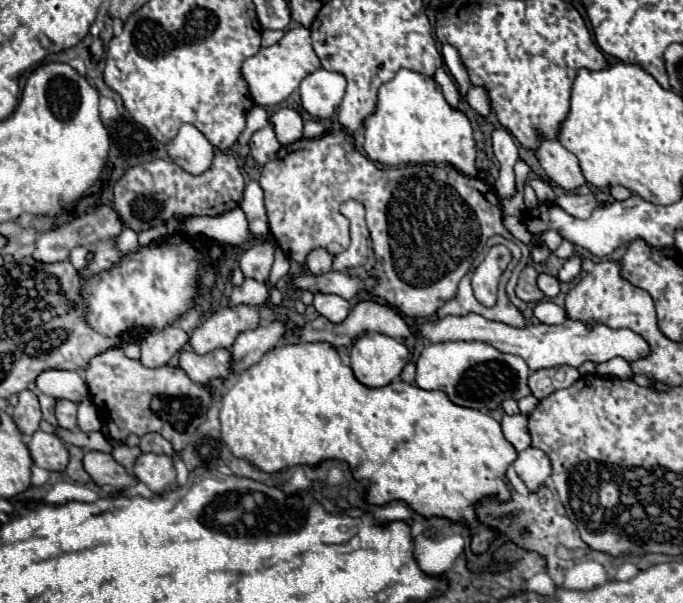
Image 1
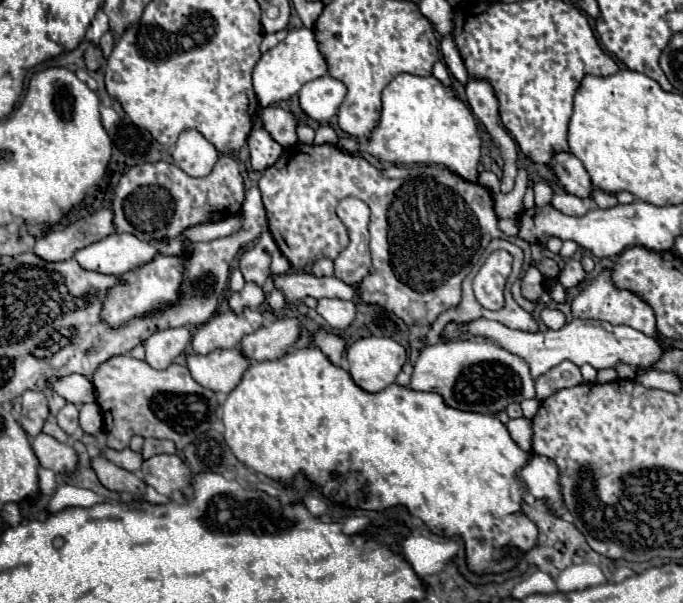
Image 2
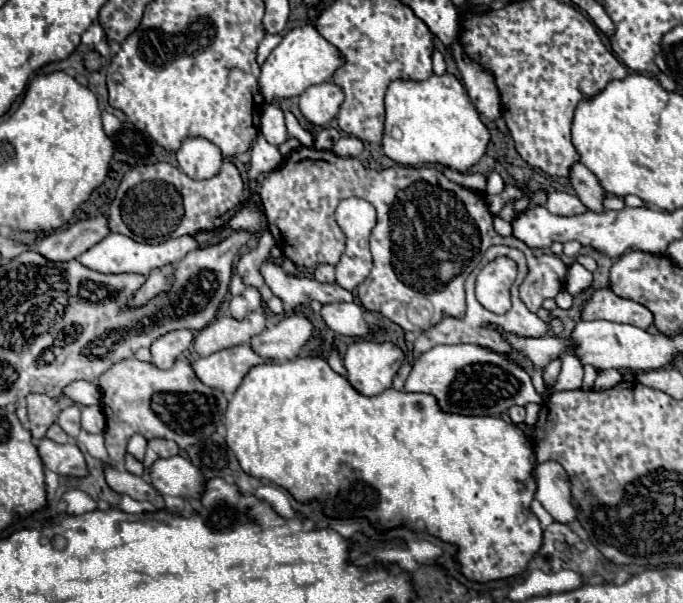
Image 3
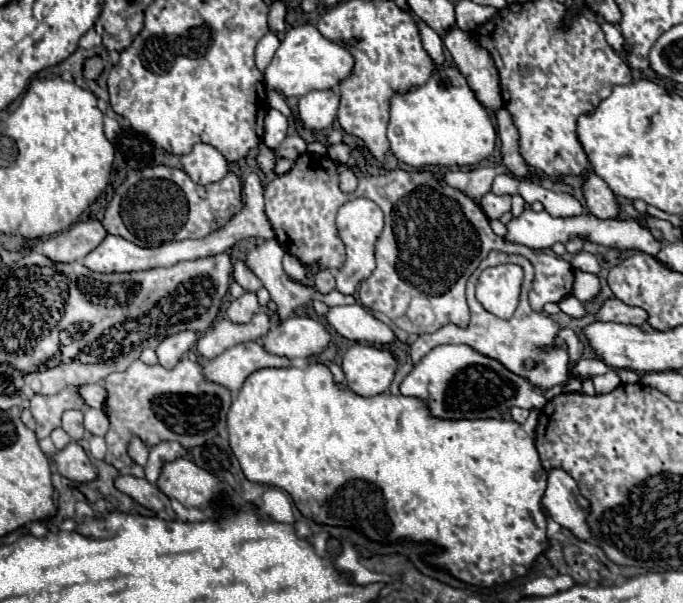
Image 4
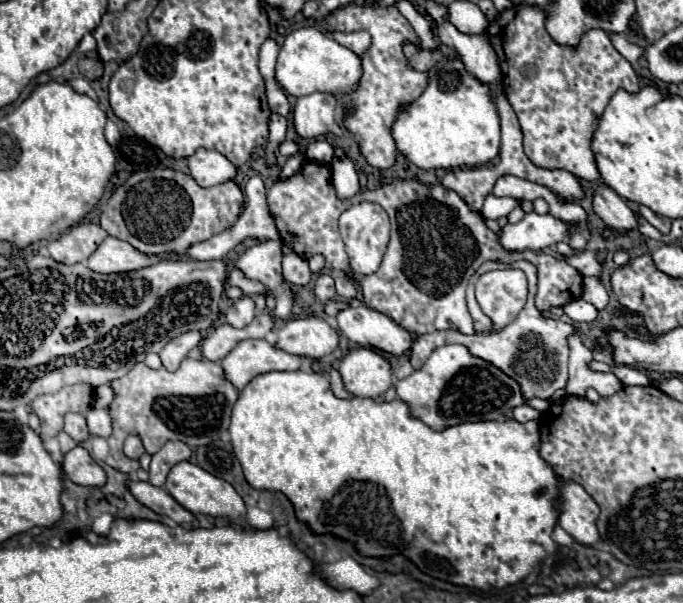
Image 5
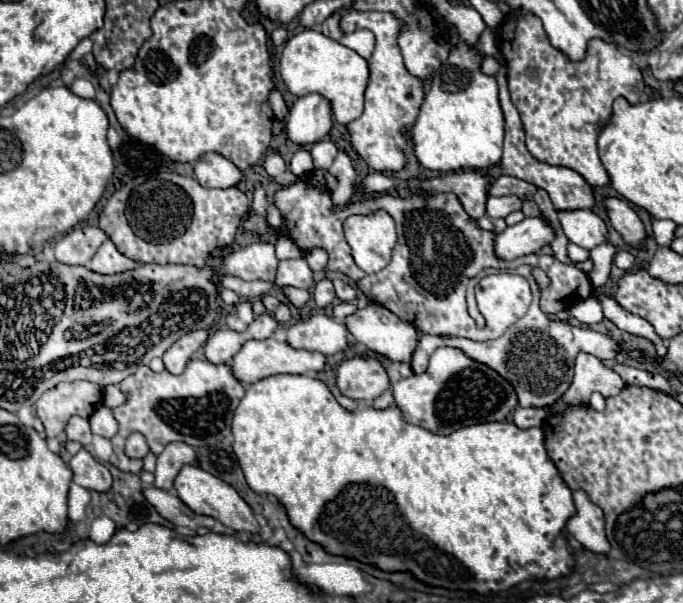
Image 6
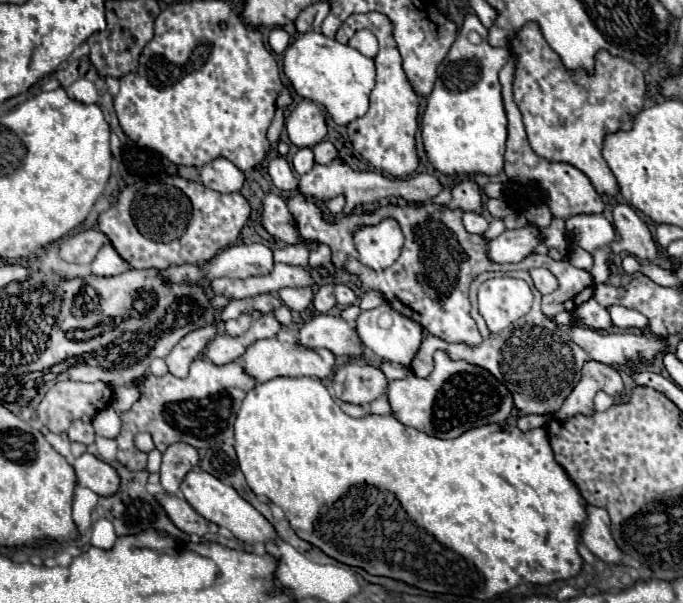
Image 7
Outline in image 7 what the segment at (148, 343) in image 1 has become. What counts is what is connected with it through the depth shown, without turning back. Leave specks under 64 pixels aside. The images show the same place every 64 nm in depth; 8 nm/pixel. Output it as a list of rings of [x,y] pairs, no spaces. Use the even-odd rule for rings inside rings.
[[[204,326],[200,330],[194,330],[186,334],[174,348],[172,352],[164,358],[170,374],[184,378],[188,374],[190,362],[200,354],[200,350],[206,348],[206,344],[216,336],[216,326]]]

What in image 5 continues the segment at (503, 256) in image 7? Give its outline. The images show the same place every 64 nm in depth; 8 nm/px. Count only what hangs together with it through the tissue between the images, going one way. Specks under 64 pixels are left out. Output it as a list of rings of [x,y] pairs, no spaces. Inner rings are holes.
[[[528,212],[516,224],[506,224],[500,234],[500,244],[506,250],[544,250],[560,240],[570,238],[570,224],[556,220],[550,214]]]

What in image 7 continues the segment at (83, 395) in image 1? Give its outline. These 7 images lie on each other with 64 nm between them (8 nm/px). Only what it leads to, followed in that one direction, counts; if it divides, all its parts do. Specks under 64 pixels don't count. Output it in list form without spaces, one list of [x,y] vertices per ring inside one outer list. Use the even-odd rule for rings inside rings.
[[[122,386],[122,388],[112,388],[112,392],[114,392],[114,396],[112,396],[112,400],[110,400],[110,406],[116,410],[116,412],[124,412],[124,410],[128,410],[136,400],[138,400],[138,396],[140,396],[140,392],[138,392],[138,388],[134,386]]]

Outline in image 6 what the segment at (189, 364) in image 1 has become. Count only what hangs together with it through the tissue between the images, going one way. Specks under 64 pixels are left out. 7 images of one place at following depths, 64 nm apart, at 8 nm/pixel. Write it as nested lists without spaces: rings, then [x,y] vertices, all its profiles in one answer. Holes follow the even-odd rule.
[[[266,338],[266,340],[248,340],[236,354],[234,358],[228,362],[228,366],[232,368],[234,378],[248,388],[250,384],[266,378],[266,376],[274,376],[274,374],[306,374],[306,372],[320,372],[324,370],[324,354],[318,352],[308,352],[308,350],[294,350],[290,348],[286,342],[278,342],[274,338]]]

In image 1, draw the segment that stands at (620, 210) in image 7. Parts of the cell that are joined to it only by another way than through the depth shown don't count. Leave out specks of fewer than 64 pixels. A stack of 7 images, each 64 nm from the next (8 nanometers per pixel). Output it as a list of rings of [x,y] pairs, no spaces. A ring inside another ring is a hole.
[[[542,140],[534,154],[548,178],[562,186],[566,192],[572,192],[574,188],[586,184],[578,166],[578,158],[566,148],[562,148],[558,140]]]

